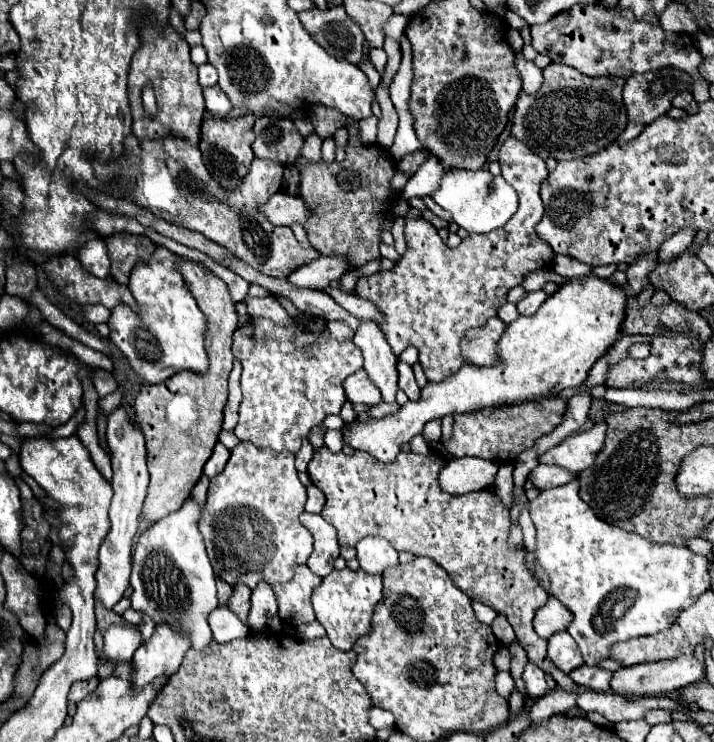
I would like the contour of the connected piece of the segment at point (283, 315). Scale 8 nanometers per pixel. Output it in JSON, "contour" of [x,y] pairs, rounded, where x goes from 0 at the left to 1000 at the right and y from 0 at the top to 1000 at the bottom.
{"contour":[[[345,399],[342,410],[345,410],[350,426],[370,426],[370,429],[384,431],[387,437],[403,437],[406,434],[403,420],[387,407],[384,399],[373,399],[373,402],[350,402],[350,399]]]}

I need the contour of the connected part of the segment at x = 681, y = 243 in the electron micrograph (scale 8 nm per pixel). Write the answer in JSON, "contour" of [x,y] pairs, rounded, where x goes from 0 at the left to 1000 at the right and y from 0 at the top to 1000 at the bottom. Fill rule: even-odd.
{"contour":[[[958,307],[952,313],[947,313],[941,321],[936,321],[930,326],[930,332],[924,334],[924,342],[922,342],[922,350],[930,350],[930,353],[938,353],[938,348],[947,348],[950,342],[955,342],[972,323],[972,315],[975,310],[966,310],[966,307]]]}

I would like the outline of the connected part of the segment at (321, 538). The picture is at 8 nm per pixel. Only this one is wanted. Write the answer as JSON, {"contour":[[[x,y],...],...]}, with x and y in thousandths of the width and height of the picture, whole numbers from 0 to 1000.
{"contour":[[[426,690],[420,704],[434,714],[440,722],[440,744],[434,747],[429,763],[445,776],[457,776],[468,768],[468,755],[476,749],[476,733],[471,722],[471,712],[459,706],[448,693]]]}

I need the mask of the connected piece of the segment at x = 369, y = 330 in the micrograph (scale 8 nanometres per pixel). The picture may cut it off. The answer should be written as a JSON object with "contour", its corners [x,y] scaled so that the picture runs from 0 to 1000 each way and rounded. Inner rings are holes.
{"contour":[[[507,431],[493,458],[507,472],[510,499],[515,501],[521,515],[532,523],[535,539],[543,544],[555,542],[555,526],[557,526],[555,488],[557,482],[543,466],[532,439],[521,431]]]}

